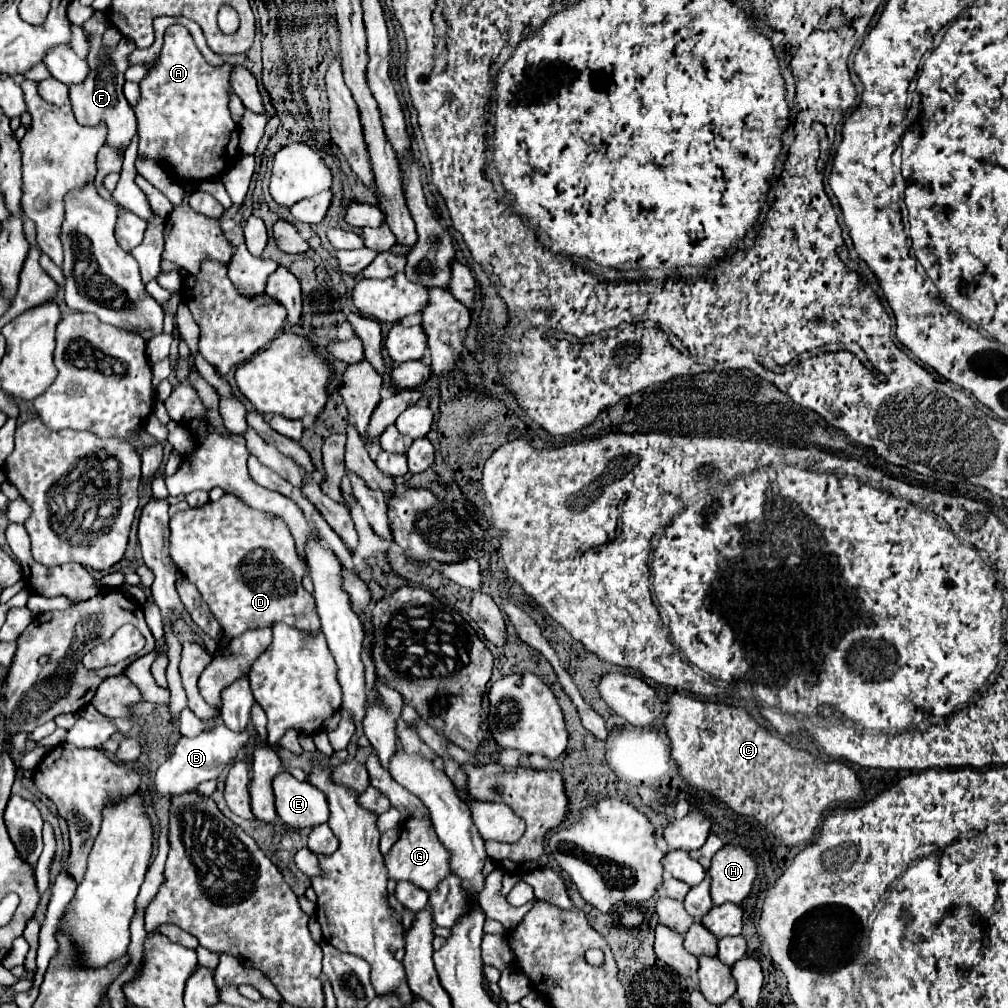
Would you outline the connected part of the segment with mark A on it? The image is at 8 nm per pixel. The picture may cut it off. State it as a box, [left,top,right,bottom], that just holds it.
[134,26,240,184]

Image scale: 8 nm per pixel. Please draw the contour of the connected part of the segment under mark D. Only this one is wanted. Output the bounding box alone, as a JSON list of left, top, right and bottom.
[170,494,320,638]

